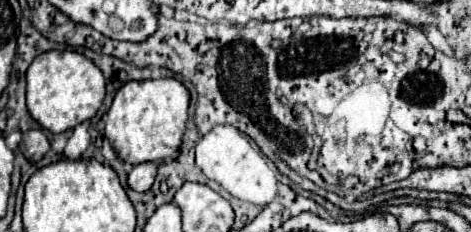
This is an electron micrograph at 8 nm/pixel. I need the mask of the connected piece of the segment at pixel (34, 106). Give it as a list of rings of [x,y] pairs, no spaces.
[[[47,51],[33,59],[27,69],[27,109],[41,127],[51,133],[63,133],[91,119],[105,97],[105,79],[101,69],[77,51]]]

